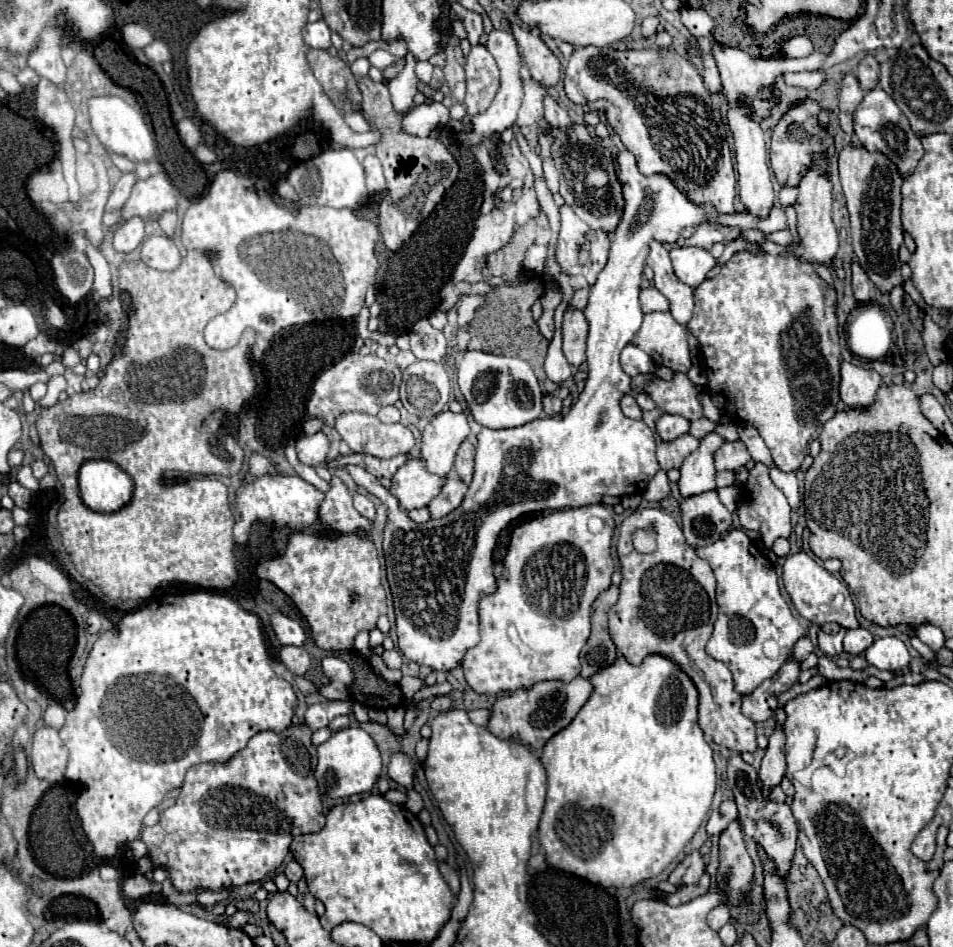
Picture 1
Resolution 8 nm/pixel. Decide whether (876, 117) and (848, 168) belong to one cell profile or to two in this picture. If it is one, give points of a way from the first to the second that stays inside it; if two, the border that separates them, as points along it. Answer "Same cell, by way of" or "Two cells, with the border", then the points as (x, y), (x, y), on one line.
Two cells, with the border (855, 142), (858, 145), (862, 145), (869, 152), (880, 152), (887, 156), (897, 166), (899, 174), (904, 179)

